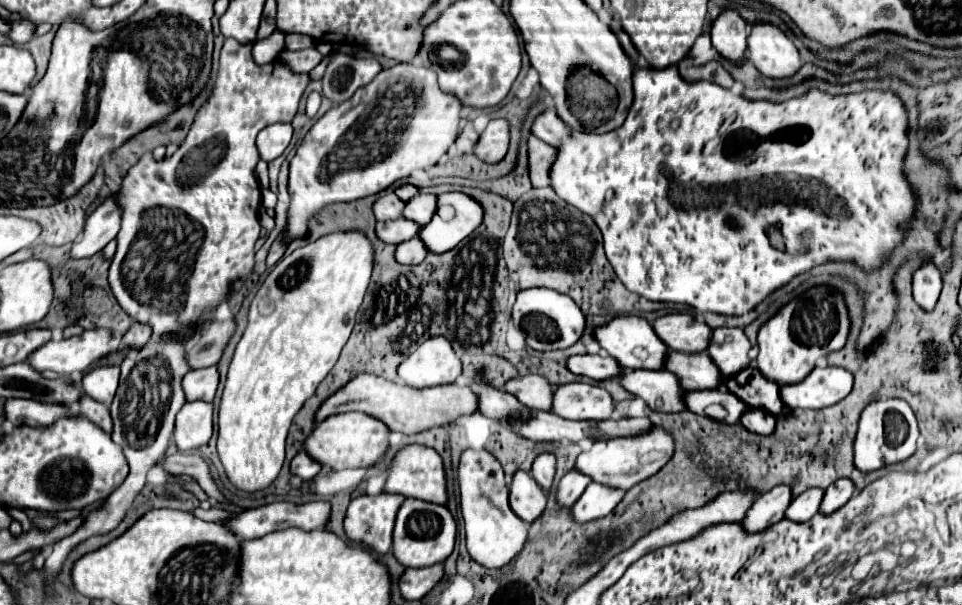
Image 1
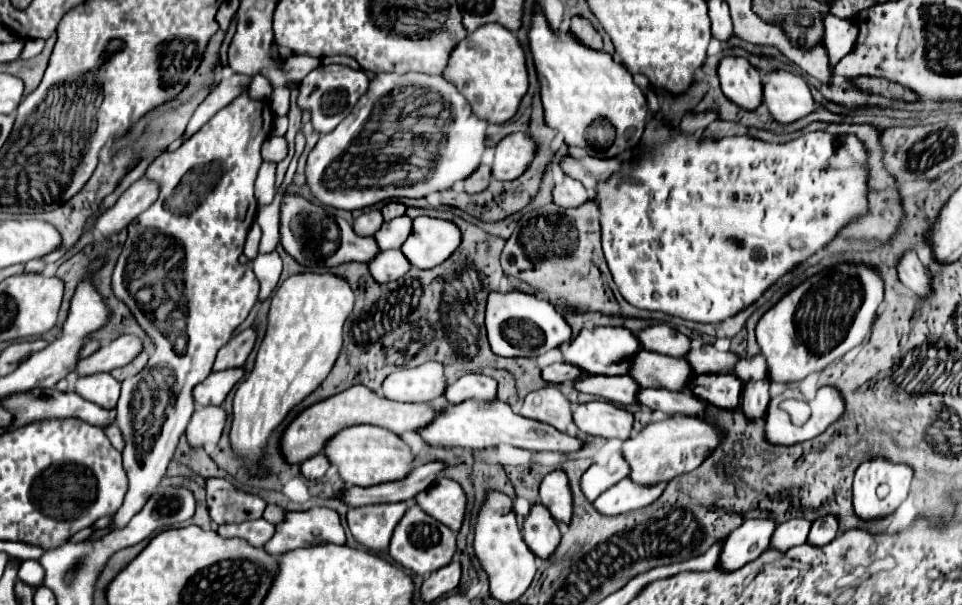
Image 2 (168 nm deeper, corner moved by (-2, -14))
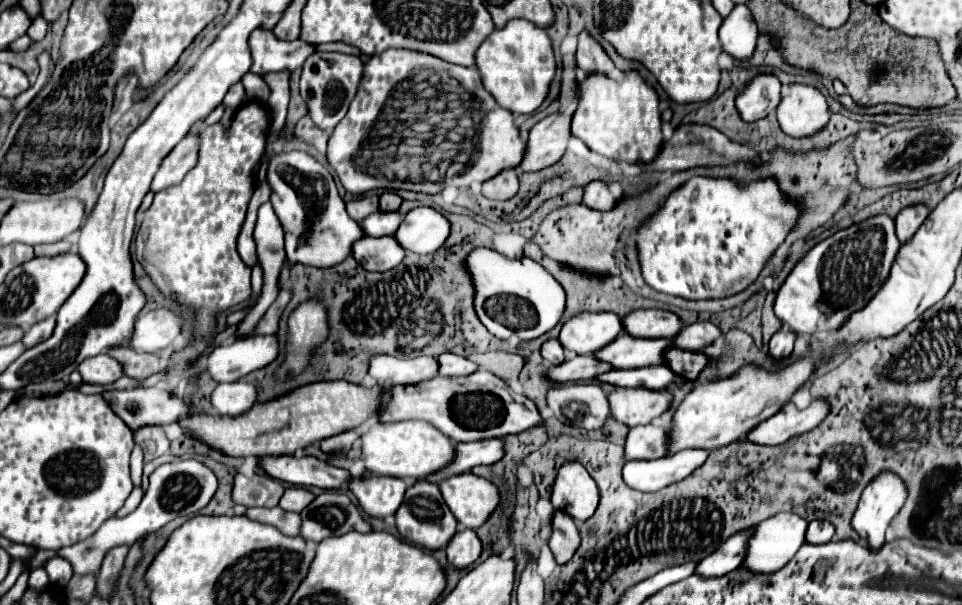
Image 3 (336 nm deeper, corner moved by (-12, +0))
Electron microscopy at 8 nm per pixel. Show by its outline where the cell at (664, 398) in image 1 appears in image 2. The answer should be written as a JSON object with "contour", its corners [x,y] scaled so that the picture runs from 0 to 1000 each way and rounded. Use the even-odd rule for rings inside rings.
{"contour":[[[605,620],[599,630],[599,643],[605,650],[624,653],[636,666],[663,669],[663,663],[659,663],[659,650],[663,650],[665,640],[663,633],[659,633],[659,626],[655,626],[655,620],[642,620],[642,623]]]}

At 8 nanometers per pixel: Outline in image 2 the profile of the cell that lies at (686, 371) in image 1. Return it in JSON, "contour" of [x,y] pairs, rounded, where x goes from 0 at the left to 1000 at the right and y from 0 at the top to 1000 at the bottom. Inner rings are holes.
{"contour":[[[669,577],[661,587],[655,623],[659,623],[665,640],[711,646],[717,636],[717,626],[721,626],[721,613],[717,613],[713,593],[701,593]]]}

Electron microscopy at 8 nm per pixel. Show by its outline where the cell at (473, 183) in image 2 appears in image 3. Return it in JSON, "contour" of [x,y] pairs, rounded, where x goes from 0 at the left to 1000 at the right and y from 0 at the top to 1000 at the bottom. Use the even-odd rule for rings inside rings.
{"contour":[[[534,279],[522,283],[514,296],[505,299],[501,306],[501,322],[516,329],[516,332],[528,332],[538,319],[538,289]]]}

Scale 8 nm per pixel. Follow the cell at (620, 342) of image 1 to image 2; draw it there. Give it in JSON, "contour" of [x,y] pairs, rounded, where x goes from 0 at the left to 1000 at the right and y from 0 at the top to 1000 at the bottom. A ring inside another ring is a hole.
{"contour":[[[620,540],[617,547],[605,544],[597,564],[586,567],[582,577],[584,577],[590,600],[601,603],[605,613],[609,613],[613,620],[651,620],[651,617],[655,617],[659,587],[663,587],[667,570],[663,567],[663,557],[655,544]]]}

